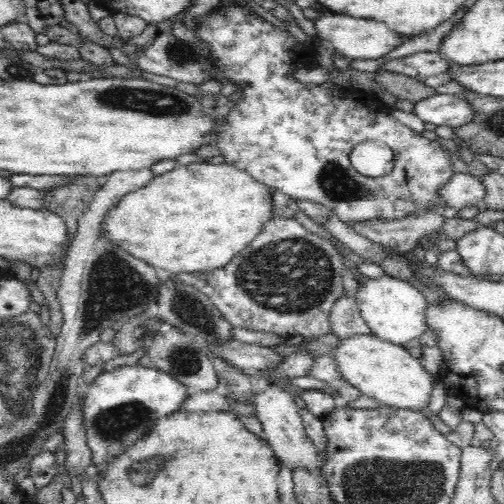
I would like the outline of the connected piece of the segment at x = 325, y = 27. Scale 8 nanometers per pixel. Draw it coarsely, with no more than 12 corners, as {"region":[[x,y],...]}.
{"region":[[324,12],[316,36],[346,59],[380,58],[409,39],[384,22]]}

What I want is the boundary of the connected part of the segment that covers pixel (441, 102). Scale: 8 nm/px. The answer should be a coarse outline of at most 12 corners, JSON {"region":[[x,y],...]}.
{"region":[[433,94],[417,100],[424,123],[454,128],[474,118],[470,97]]}

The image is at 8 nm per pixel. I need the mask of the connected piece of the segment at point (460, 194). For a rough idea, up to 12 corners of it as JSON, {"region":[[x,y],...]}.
{"region":[[454,174],[440,190],[444,209],[480,206],[478,176]]}

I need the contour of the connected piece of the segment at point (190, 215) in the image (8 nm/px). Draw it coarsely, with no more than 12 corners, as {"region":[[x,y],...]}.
{"region":[[189,163],[101,232],[173,274],[226,266],[274,217],[245,170]]}

